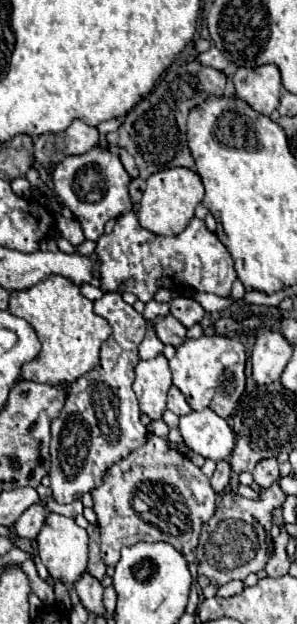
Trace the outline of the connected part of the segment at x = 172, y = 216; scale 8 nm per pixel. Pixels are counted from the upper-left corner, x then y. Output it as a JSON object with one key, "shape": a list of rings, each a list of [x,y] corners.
{"shape":[[[184,167],[158,171],[146,181],[146,191],[140,201],[138,221],[144,229],[156,235],[176,235],[194,217],[194,209],[202,201],[202,197],[204,197],[204,185],[196,171],[184,169]]]}

